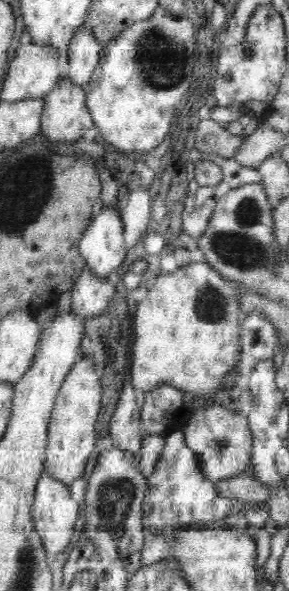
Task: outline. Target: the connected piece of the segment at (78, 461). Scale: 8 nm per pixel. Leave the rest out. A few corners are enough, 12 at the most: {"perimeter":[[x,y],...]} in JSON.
{"perimeter":[[74,363],[49,422],[45,470],[70,487],[96,448],[103,386]]}

